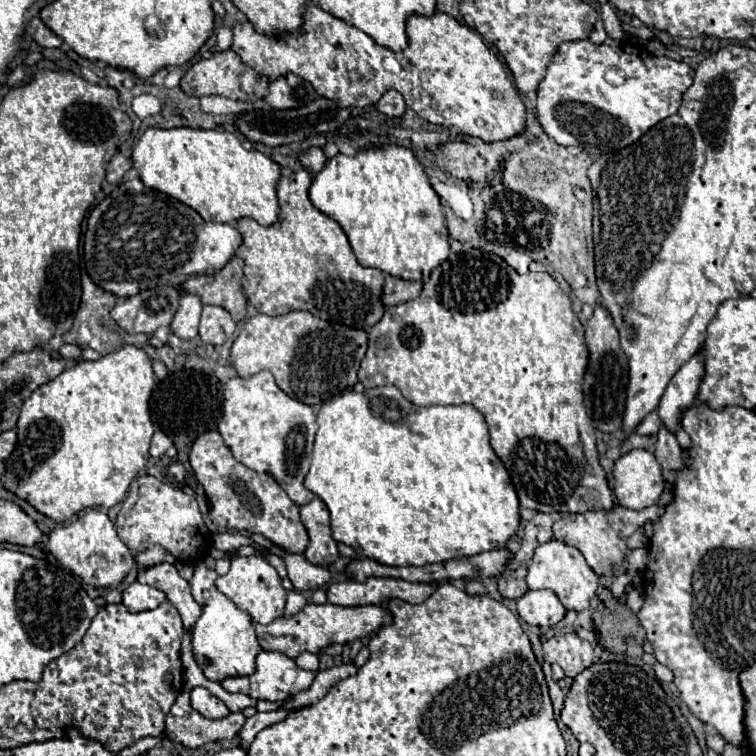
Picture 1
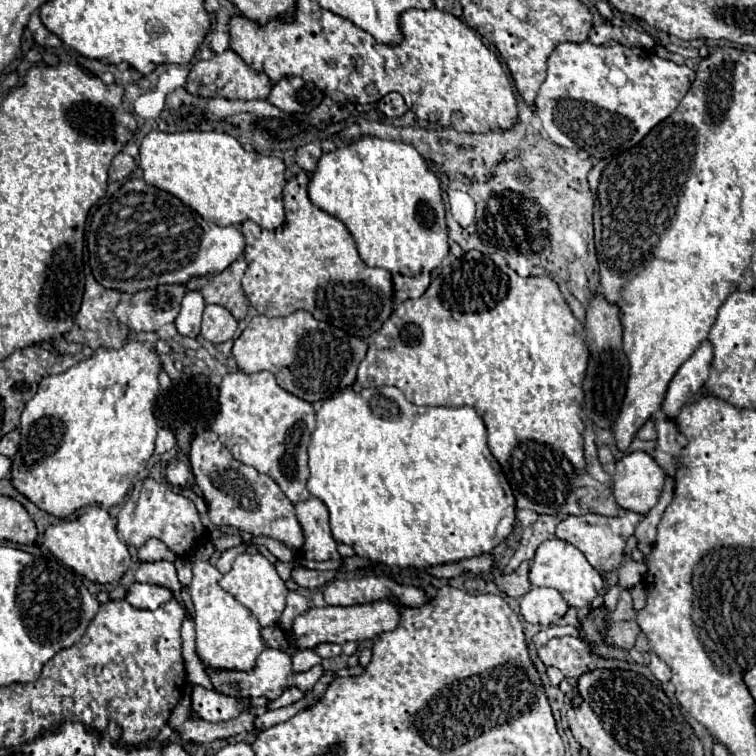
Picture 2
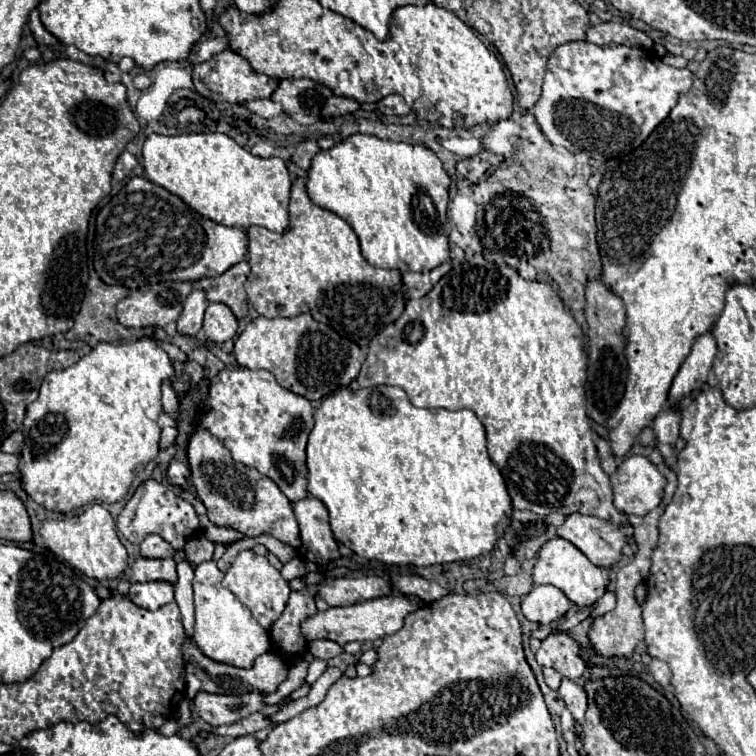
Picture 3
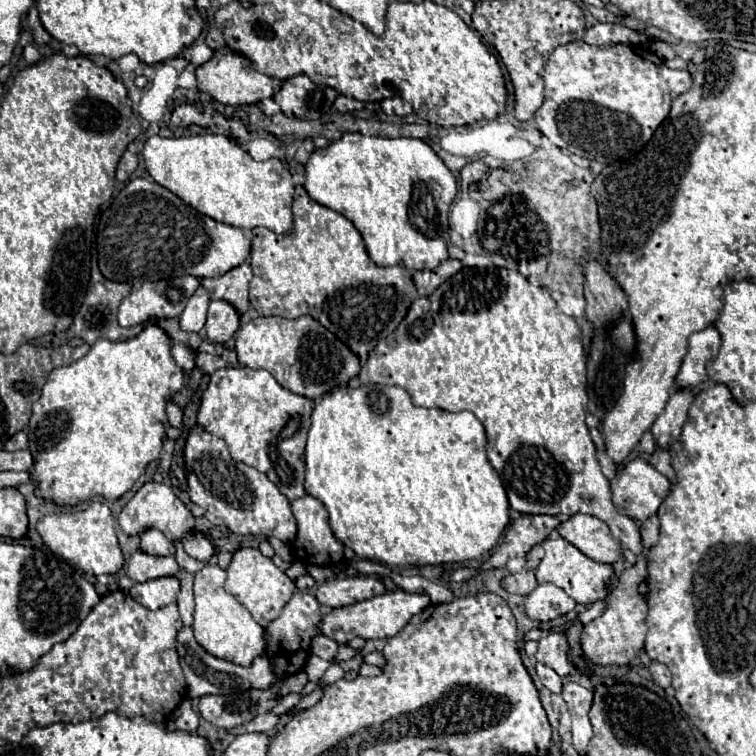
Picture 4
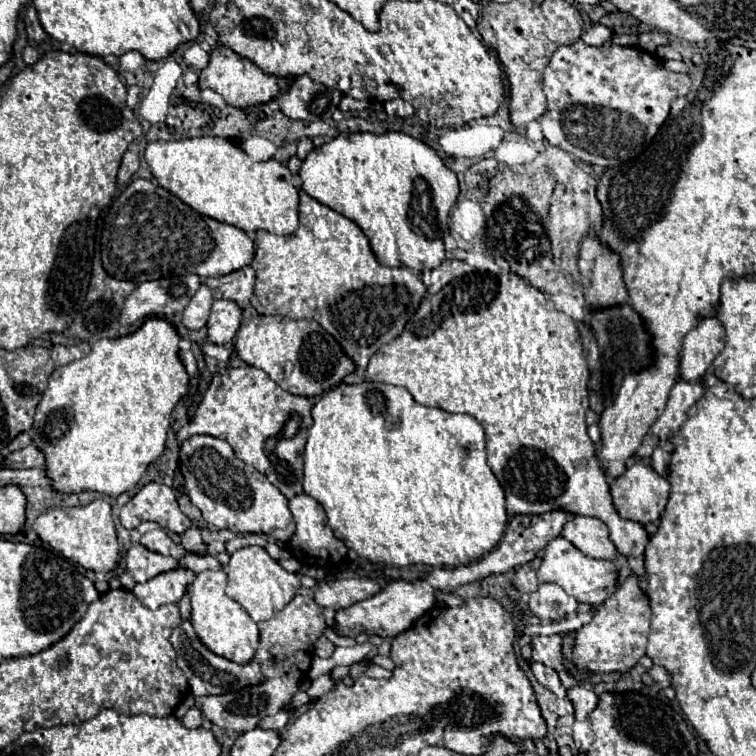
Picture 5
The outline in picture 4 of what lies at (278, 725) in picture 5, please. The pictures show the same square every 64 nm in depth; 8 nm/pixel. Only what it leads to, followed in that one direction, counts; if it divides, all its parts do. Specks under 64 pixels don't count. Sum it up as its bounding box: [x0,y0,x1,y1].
[228,714,280,734]

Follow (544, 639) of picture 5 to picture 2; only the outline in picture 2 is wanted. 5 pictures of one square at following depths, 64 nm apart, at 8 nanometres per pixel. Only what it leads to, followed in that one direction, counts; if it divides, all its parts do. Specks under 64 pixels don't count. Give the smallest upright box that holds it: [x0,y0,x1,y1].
[538,636,592,678]

